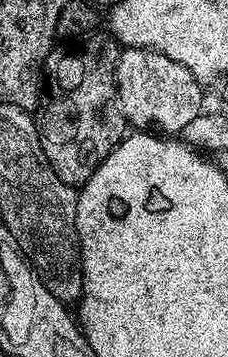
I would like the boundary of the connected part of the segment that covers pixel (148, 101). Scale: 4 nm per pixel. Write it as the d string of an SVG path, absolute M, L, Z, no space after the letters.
M123 47L119 51L114 85L118 88L118 104L127 125L138 130L154 129L162 134L181 134L192 118L204 112L204 89L195 76L180 62L172 62L172 58L150 48Z

